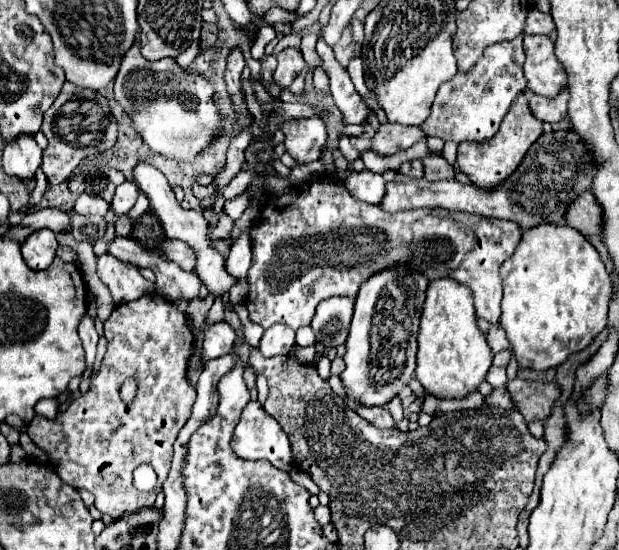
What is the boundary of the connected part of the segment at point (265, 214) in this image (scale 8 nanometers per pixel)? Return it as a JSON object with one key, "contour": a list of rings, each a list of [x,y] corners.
{"contour":[[[315,178],[297,188],[291,188],[283,196],[271,194],[261,212],[261,220],[253,228],[253,240],[253,264],[247,274],[249,296],[245,306],[249,310],[251,322],[263,328],[285,324],[291,330],[297,330],[305,324],[311,324],[317,304],[331,296],[355,298],[365,280],[395,266],[409,266],[425,274],[429,282],[451,278],[459,284],[465,284],[473,292],[475,314],[485,318],[491,326],[497,326],[501,314],[499,266],[515,252],[521,240],[521,228],[511,220],[483,218],[483,232],[473,232],[459,220],[441,216],[439,208],[417,208],[395,214],[383,212],[379,208],[345,208],[343,200],[335,200],[335,182],[329,178]]]}

